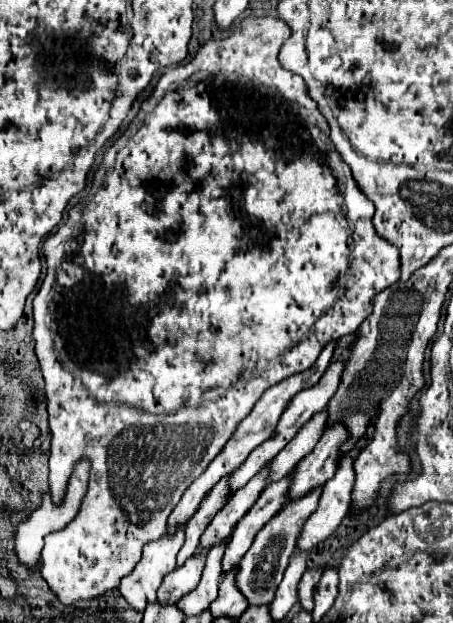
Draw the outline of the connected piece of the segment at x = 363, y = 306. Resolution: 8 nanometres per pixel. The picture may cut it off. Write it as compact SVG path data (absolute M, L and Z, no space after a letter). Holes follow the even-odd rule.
M247 17L235 27L231 37L223 41L207 41L189 65L163 73L153 95L139 111L139 115L145 115L139 131L135 121L133 127L113 145L113 149L117 149L113 167L109 163L111 149L105 153L105 163L95 171L93 189L89 191L87 199L75 205L69 211L67 223L57 227L43 243L47 275L33 299L33 339L41 373L45 377L49 427L53 435L49 455L49 491L53 501L61 501L77 461L83 457L91 461L89 491L83 499L79 515L69 523L69 527L47 535L43 547L41 575L63 605L71 605L79 599L95 599L115 591L121 579L129 575L129 571L133 571L133 567L141 561L143 547L165 533L167 517L179 503L189 483L197 479L201 471L205 471L207 463L217 457L219 451L223 451L225 443L237 425L251 413L263 391L295 373L313 367L313 361L317 361L323 347L357 331L361 321L371 311L371 299L399 281L399 251L375 233L371 223L375 207L371 199L367 199L357 183L353 183L351 171L329 139L329 125L319 113L317 105L309 99L303 79L291 71L285 71L277 59L277 53L289 35L291 29L281 19ZM117 299L127 299L127 305L121 307L125 309L125 333L119 337Z

